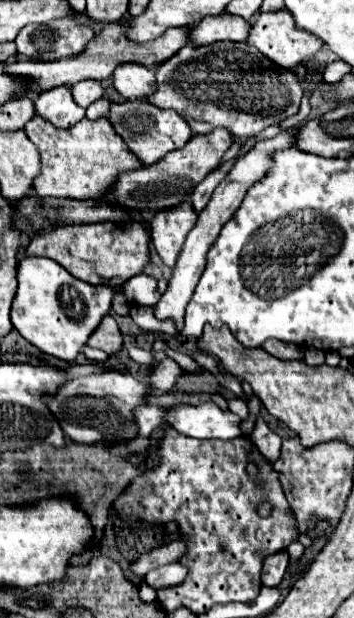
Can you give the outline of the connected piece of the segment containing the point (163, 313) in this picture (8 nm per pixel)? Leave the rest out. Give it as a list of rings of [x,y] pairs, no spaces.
[[[281,131],[277,137],[273,139],[265,139],[265,141],[257,141],[257,145],[243,157],[239,159],[231,171],[227,173],[227,177],[217,185],[215,193],[211,195],[211,201],[207,203],[207,207],[197,215],[197,223],[195,227],[191,229],[191,233],[187,235],[185,243],[183,243],[183,249],[177,257],[177,263],[175,263],[175,269],[173,269],[173,275],[171,275],[171,281],[163,293],[163,297],[159,299],[159,303],[153,307],[153,315],[159,319],[159,321],[165,321],[165,319],[171,319],[177,327],[177,331],[183,329],[183,315],[185,315],[185,307],[199,283],[199,277],[205,269],[205,255],[207,255],[207,249],[211,247],[211,243],[215,241],[219,229],[231,219],[231,215],[235,213],[235,209],[239,209],[247,189],[259,181],[259,177],[265,175],[265,171],[269,169],[271,165],[271,155],[275,149],[285,149],[287,145],[293,145],[295,141],[295,131]]]

